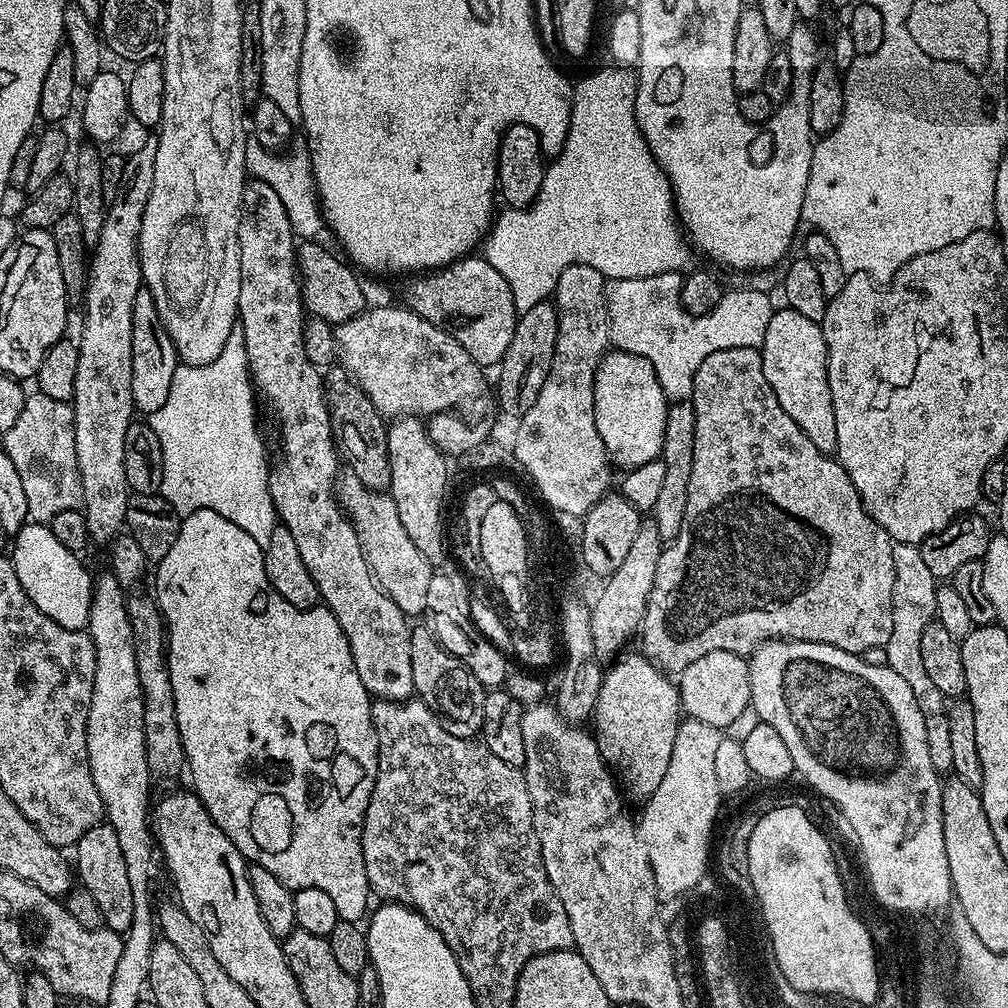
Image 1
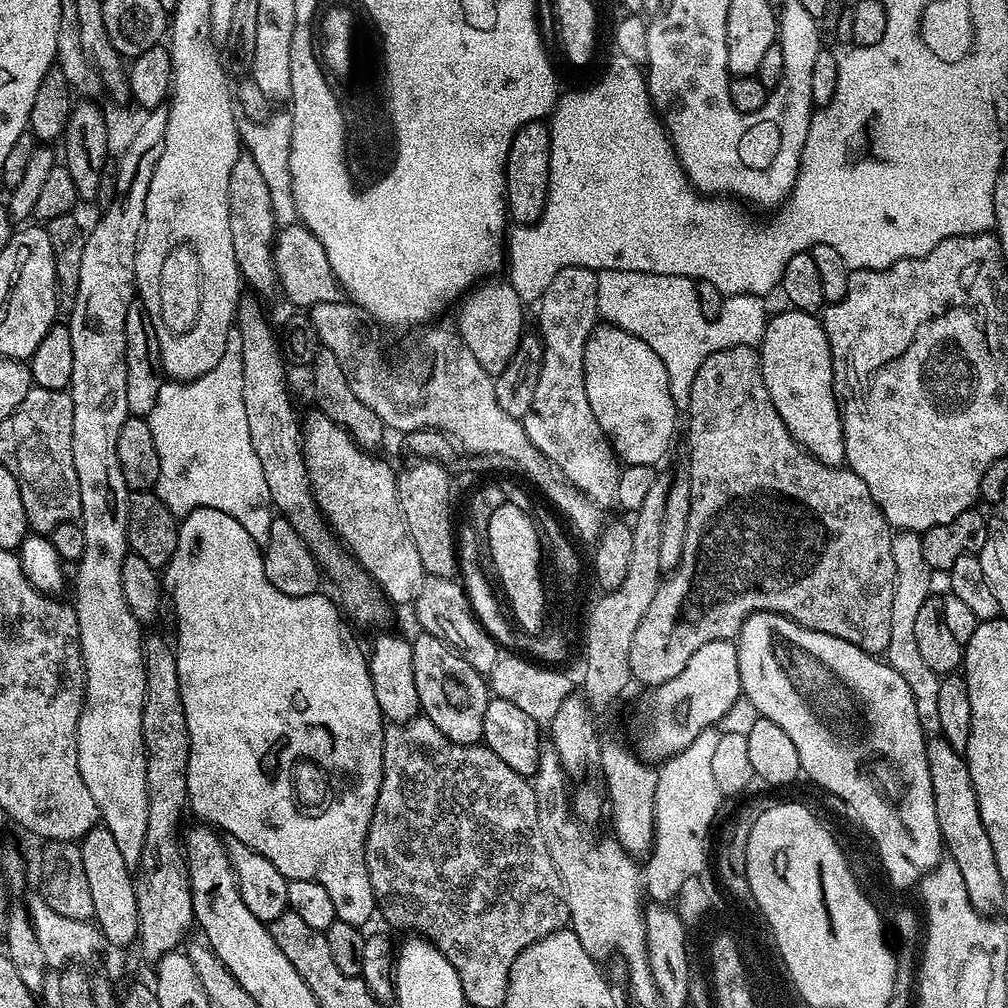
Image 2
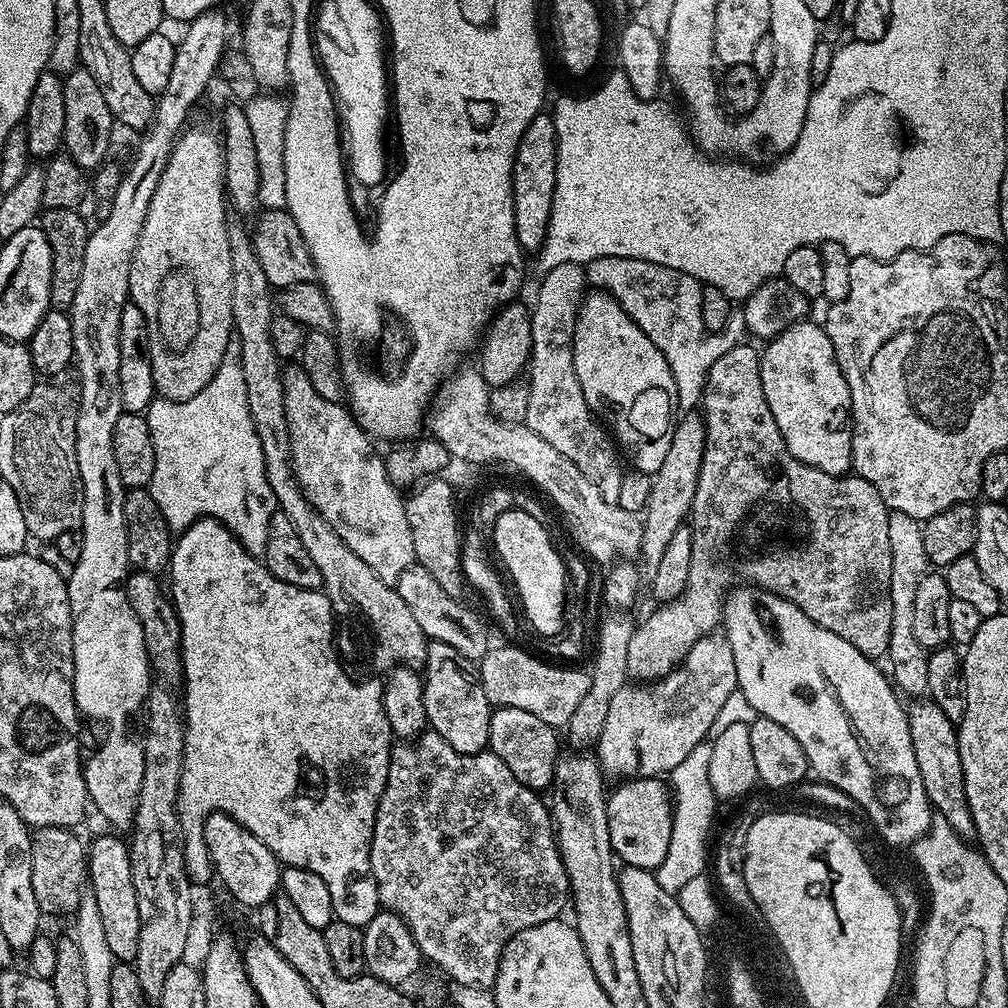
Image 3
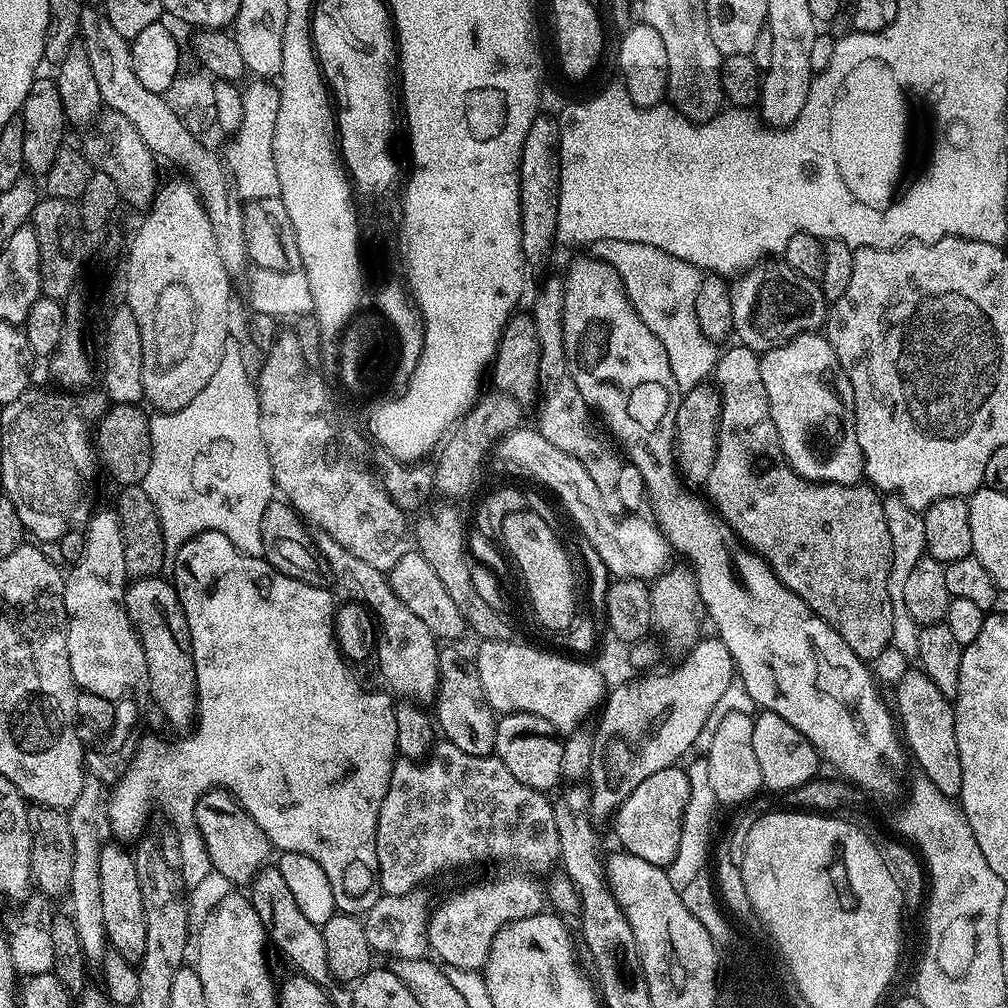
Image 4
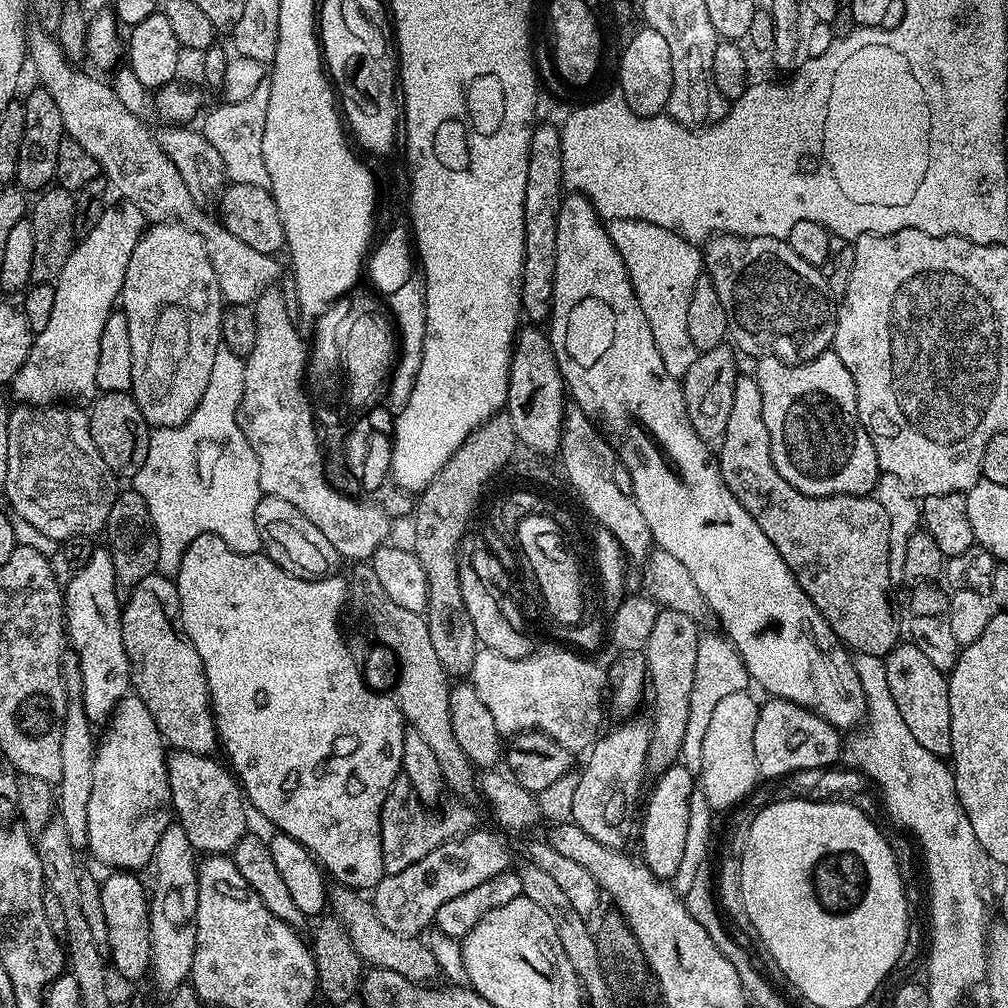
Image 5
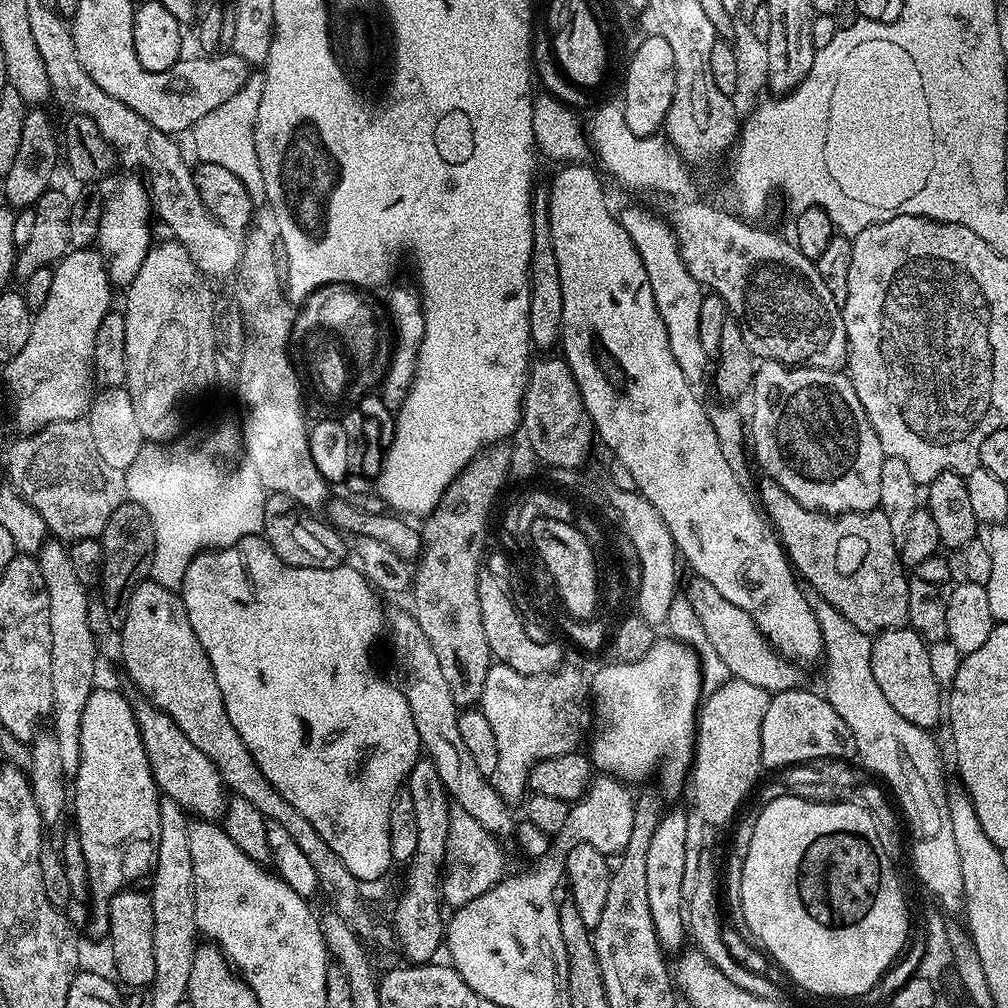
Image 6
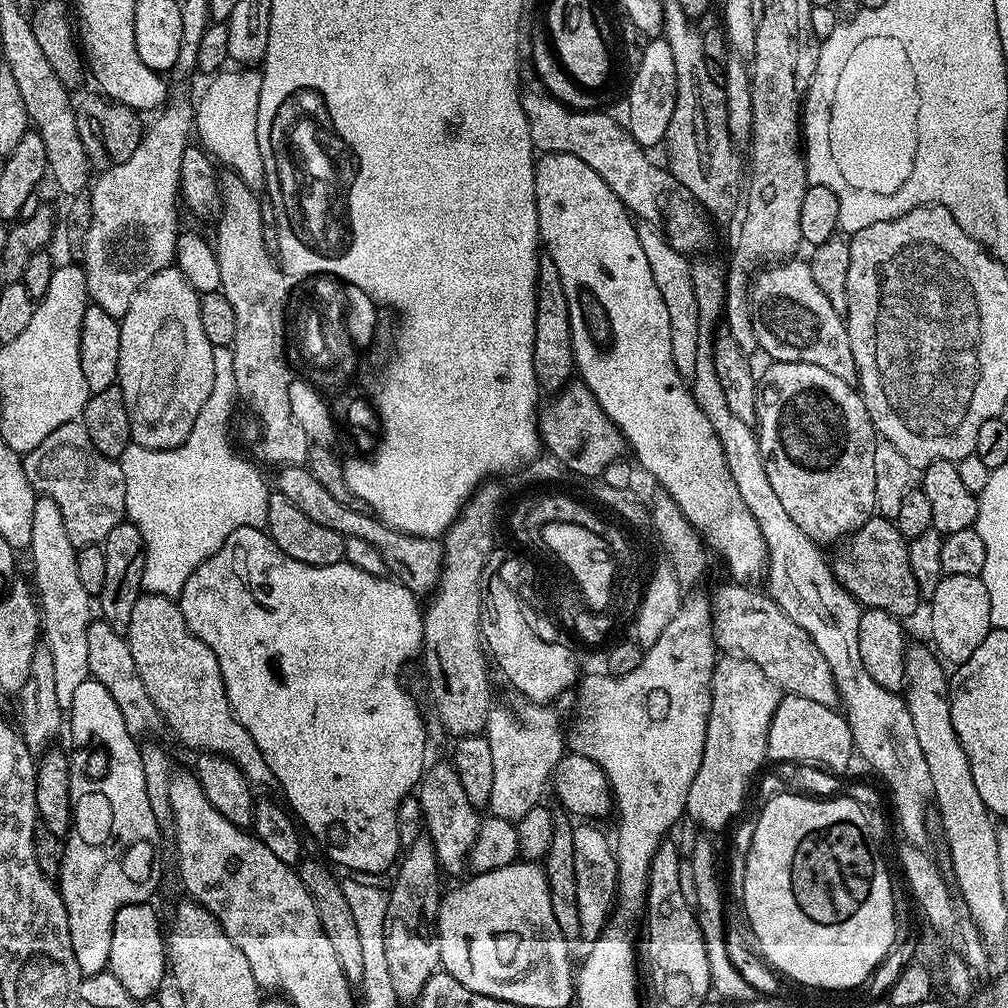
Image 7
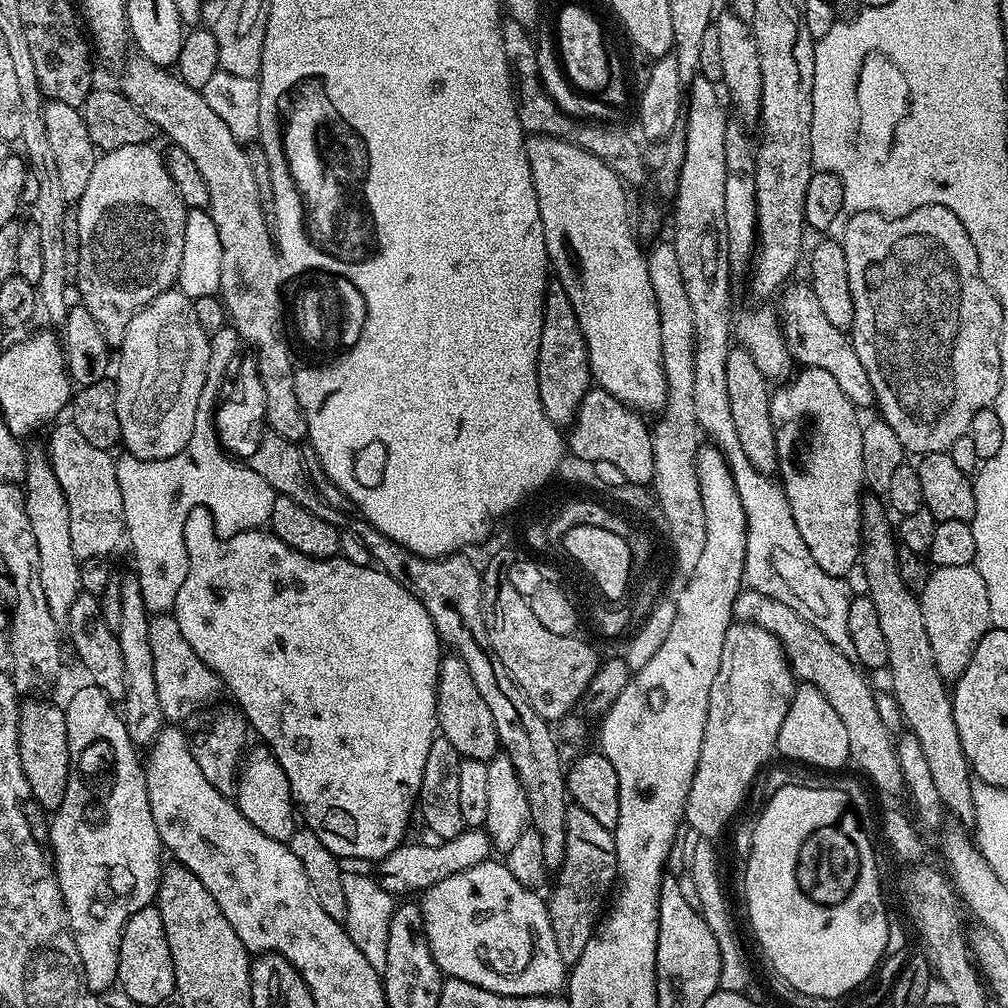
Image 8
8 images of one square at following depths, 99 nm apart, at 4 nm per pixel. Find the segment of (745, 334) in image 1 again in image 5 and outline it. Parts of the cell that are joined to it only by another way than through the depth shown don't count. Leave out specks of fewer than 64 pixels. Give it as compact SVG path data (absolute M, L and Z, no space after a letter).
M618 218L606 224L610 242L622 254L622 262L628 271L634 294L646 314L650 334L654 334L654 346L662 354L666 374L683 381L686 370L694 366L698 355L686 327L686 313L690 307L690 294L694 294L694 282L702 274L702 252L691 240L683 240L677 232L654 226L645 220Z

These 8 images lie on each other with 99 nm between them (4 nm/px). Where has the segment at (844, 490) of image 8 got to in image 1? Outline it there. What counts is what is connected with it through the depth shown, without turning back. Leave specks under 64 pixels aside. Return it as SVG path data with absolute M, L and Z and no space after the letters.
M787 306L777 307L770 318L764 344L760 347L760 357L766 382L770 382L774 398L778 398L778 406L782 406L782 410L786 410L786 414L798 422L798 430L802 430L802 434L806 434L806 438L810 438L818 450L835 453L838 426L834 422L834 406L828 381L826 338L819 323Z

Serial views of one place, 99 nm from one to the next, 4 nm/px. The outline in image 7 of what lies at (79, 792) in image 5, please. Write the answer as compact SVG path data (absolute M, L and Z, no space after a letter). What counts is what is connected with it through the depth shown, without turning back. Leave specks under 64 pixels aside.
M40 496L37 499L30 542L31 579L34 581L34 592L42 615L42 640L54 666L54 694L58 694L60 707L68 710L74 702L78 686L82 686L82 682L86 682L92 675L88 628L94 619L94 600L82 587L76 561L77 545L70 542L70 534L66 534L66 522L62 522L62 510L58 510L51 496Z

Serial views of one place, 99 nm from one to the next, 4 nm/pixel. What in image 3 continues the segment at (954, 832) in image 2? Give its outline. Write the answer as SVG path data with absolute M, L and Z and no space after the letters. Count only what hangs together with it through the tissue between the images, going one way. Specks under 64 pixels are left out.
M920 698L907 705L908 721L910 722L910 742L914 742L914 758L918 758L918 774L922 774L922 786L926 790L926 798L932 805L935 815L950 825L959 836L971 841L976 835L974 818L970 814L970 806L966 802L966 782L962 774L962 754L958 754L957 725L952 724L942 710L931 698Z

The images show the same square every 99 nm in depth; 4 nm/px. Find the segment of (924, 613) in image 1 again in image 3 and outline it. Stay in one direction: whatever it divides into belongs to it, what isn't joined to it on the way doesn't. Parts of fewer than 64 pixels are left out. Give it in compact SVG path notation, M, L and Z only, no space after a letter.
M889 511L890 522L890 598L892 599L892 621L890 622L890 646L886 660L892 663L890 679L905 697L920 698L928 691L926 682L926 662L928 652L914 638L914 594L918 590L918 582L930 565L926 558L926 546L922 542L923 523L910 514Z

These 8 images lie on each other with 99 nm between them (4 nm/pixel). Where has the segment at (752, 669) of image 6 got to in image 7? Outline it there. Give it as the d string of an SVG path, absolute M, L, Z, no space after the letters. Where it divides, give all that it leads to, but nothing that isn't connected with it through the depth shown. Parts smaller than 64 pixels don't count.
M727 582L716 593L711 593L710 607L712 610L712 638L721 653L729 656L740 656L744 660L754 662L770 682L779 686L781 693L789 696L810 698L814 702L822 702L822 706L836 708L841 703L840 692L836 688L836 679L826 666L826 658L822 658L822 650L812 641L812 636L798 626L775 604L772 597L755 587L735 582Z

